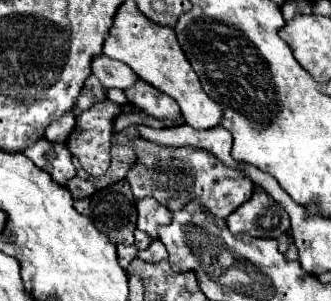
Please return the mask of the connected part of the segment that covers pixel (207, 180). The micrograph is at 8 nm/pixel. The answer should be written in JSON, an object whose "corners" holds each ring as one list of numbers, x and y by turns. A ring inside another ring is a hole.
{"corners":[[144,138,134,140,132,146,136,160,126,176,126,182,130,184,136,200,152,196,168,210,182,210,190,202,200,202,200,206,214,218,226,218,234,212,234,208,252,198,254,182,250,176,242,170,224,166,214,154,202,148,160,146]]}

